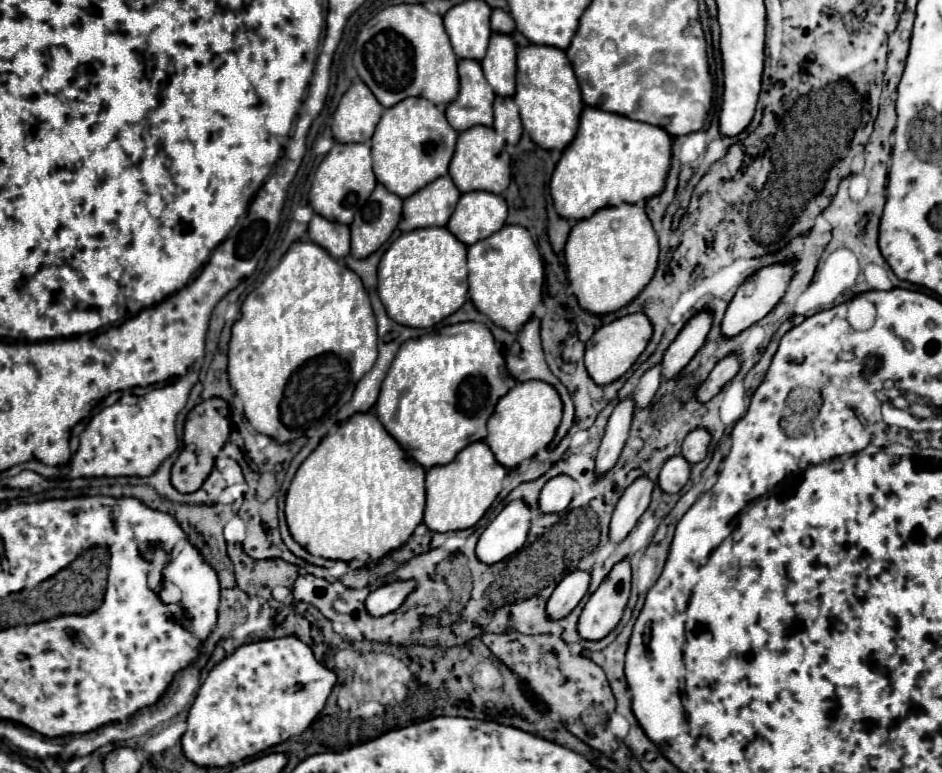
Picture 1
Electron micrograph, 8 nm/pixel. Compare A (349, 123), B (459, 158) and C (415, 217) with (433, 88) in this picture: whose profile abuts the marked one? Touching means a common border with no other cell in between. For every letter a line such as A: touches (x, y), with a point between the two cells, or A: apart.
A: touches (371, 92)
B: apart
C: apart

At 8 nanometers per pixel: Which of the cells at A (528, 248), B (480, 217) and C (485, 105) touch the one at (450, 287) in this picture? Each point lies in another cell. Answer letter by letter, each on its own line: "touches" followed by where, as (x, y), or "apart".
A: touches (467, 272)
B: touches (456, 236)
C: apart

